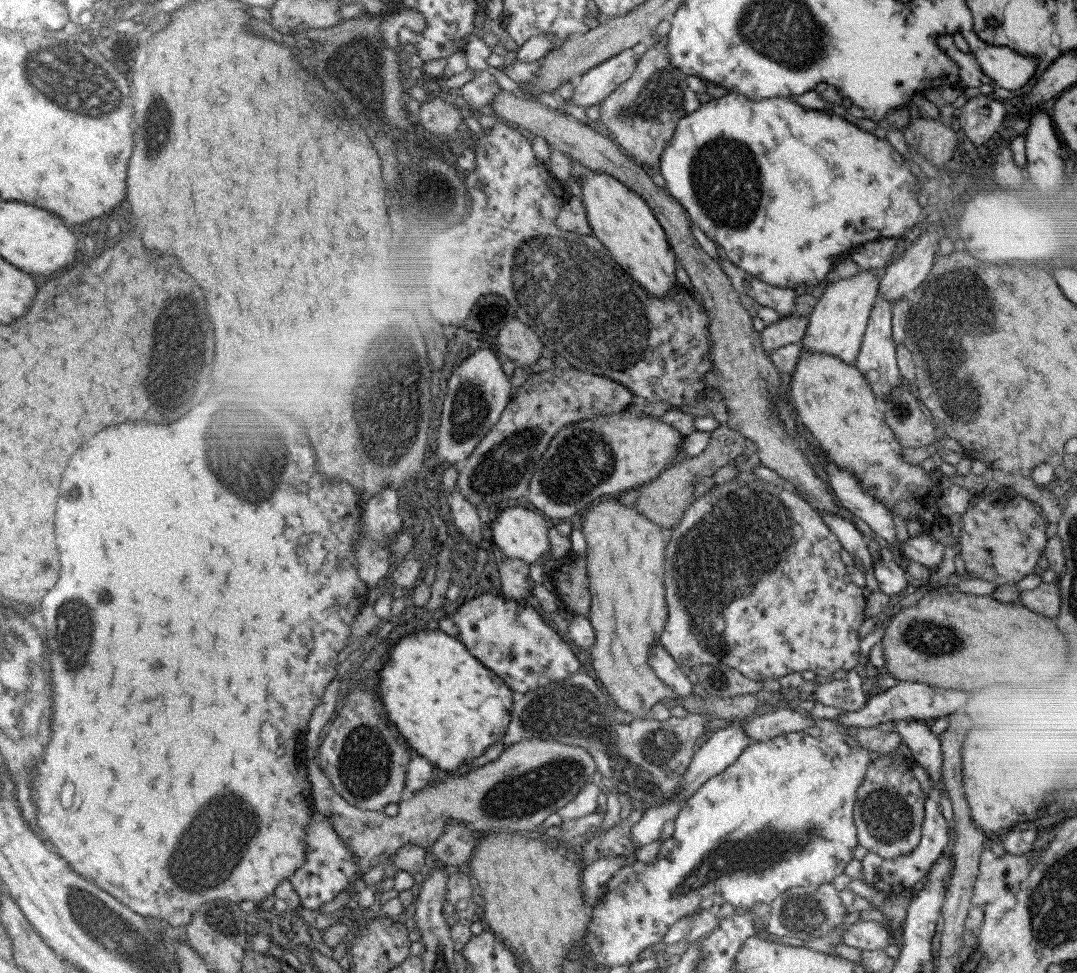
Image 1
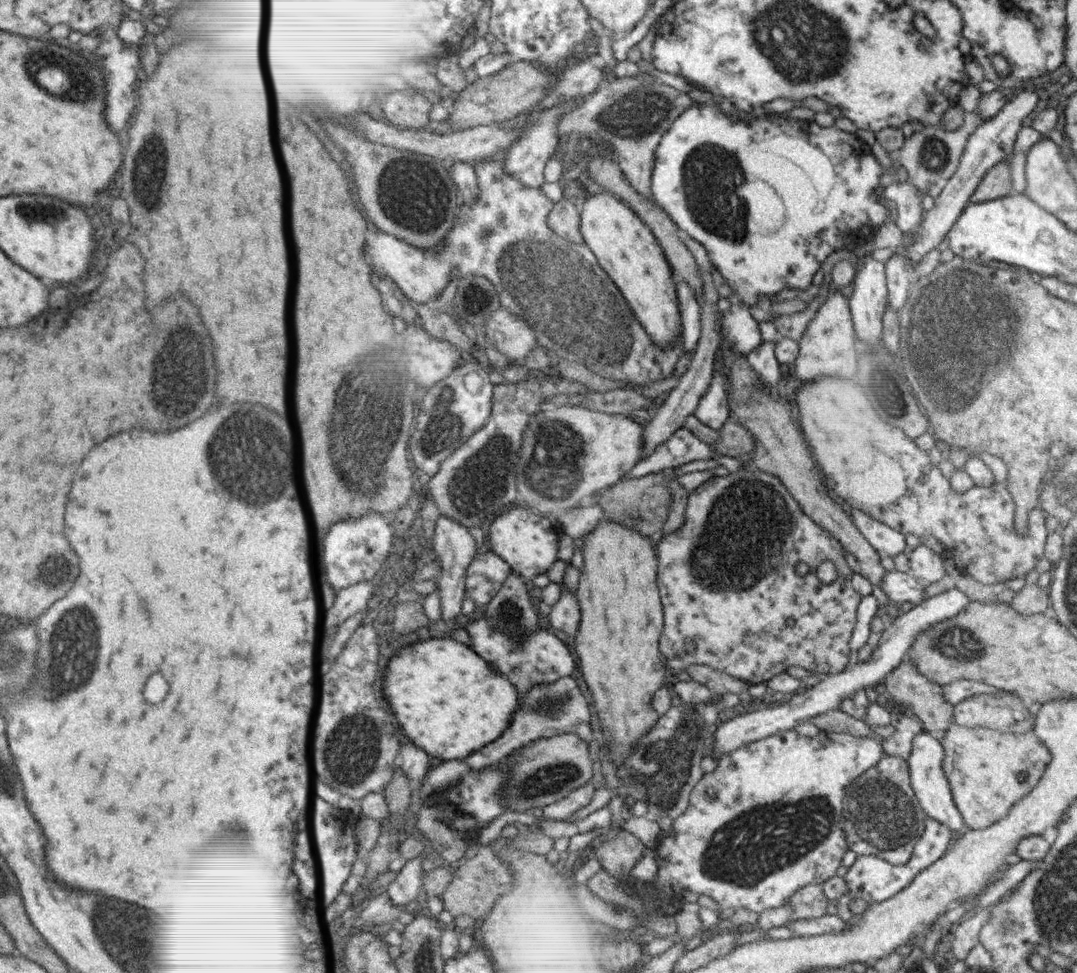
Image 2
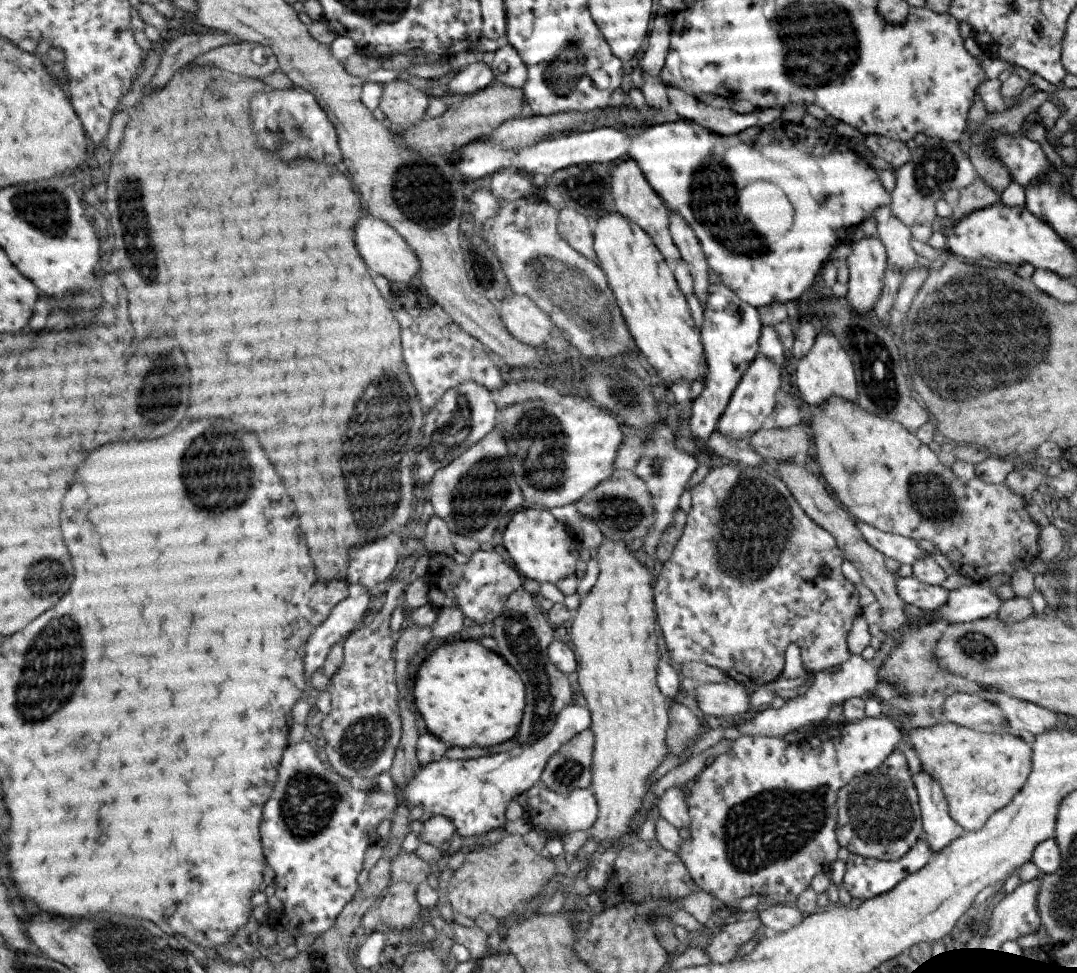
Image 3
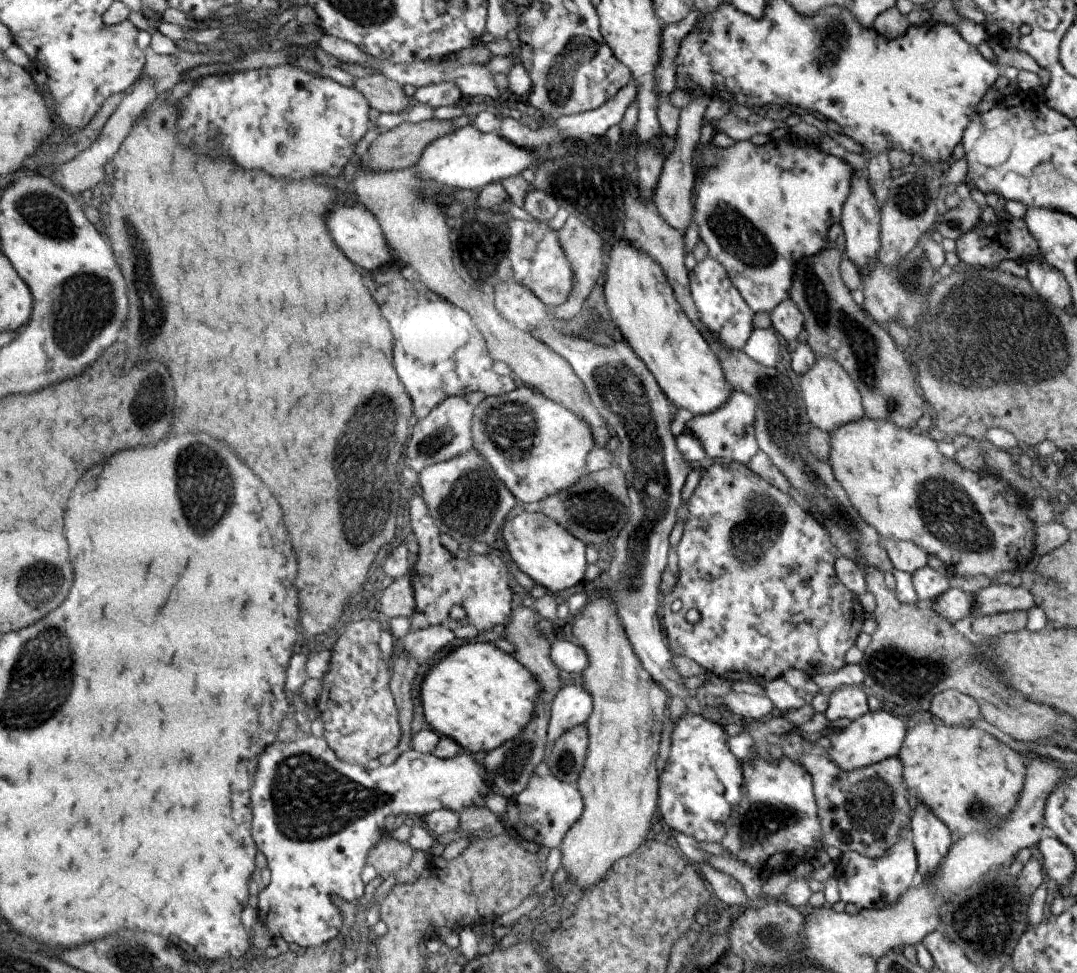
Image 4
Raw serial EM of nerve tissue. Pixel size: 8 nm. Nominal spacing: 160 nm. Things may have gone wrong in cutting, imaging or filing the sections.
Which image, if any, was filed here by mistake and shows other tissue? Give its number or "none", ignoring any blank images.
none

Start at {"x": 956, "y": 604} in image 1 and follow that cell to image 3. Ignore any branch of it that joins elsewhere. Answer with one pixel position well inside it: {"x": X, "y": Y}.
{"x": 1042, "y": 660}

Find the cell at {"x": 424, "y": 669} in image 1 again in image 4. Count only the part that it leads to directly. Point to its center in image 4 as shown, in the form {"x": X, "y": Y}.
{"x": 476, "y": 695}

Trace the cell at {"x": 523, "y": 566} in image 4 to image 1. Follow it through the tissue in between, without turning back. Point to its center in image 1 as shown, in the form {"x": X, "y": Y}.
{"x": 521, "y": 534}

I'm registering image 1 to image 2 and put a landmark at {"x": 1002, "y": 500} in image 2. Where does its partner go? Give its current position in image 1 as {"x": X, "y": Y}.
{"x": 1004, "y": 500}

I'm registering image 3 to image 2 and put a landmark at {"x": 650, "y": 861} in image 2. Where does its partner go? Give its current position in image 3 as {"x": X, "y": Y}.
{"x": 656, "y": 861}

